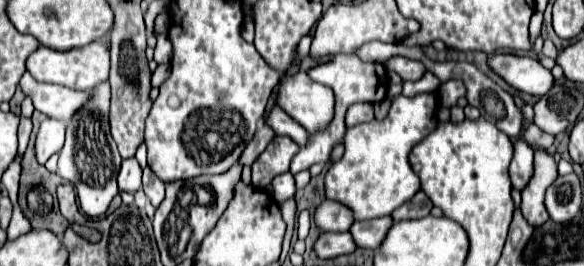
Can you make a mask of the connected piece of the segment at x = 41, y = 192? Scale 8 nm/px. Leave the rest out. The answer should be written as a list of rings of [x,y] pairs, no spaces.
[[[34,111],[31,117],[33,129],[29,139],[25,155],[21,159],[21,185],[19,185],[19,207],[23,215],[31,221],[33,229],[45,229],[45,217],[49,217],[53,201],[55,201],[55,189],[61,185],[59,175],[51,175],[45,167],[39,167],[35,163],[35,145],[36,135],[38,133],[40,122],[47,116],[41,112]]]

